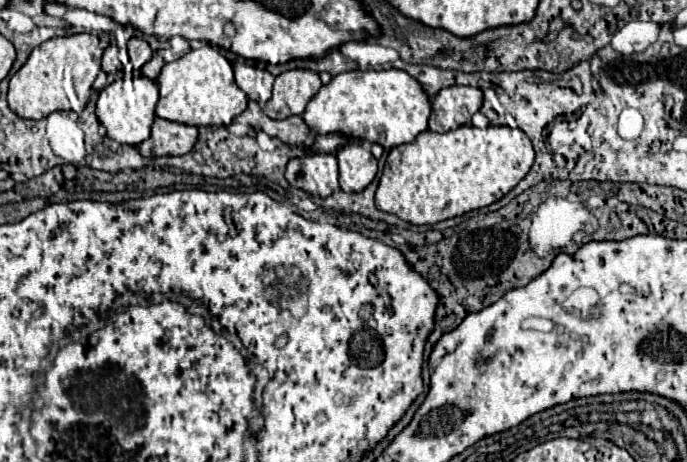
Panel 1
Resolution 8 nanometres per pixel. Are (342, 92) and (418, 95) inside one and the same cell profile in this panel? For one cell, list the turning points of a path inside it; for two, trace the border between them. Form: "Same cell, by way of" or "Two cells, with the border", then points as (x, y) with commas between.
Same cell, by way of (355, 87), (395, 93), (411, 101)

